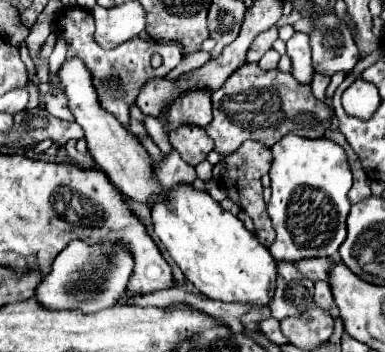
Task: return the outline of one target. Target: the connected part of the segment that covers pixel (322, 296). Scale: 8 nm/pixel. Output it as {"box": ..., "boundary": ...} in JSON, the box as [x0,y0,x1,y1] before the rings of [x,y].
{"box":[314,282,338,318],"boundary":[[[316,282],[316,290],[314,290],[314,302],[320,308],[326,308],[334,318],[338,316],[338,306],[334,302],[334,296],[330,292],[330,284],[328,282]]]}

